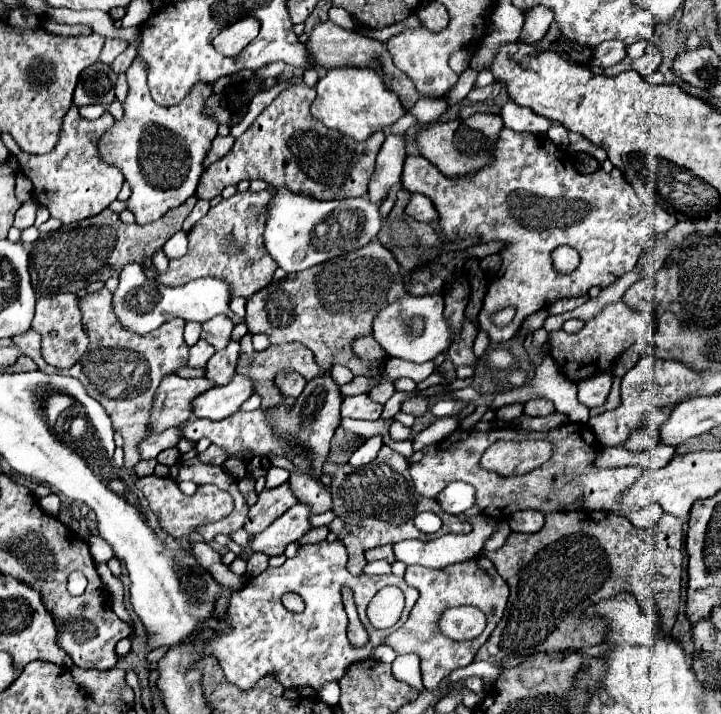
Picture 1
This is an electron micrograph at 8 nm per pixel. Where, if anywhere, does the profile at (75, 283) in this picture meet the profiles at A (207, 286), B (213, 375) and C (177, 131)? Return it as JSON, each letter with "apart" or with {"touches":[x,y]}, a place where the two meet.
{"A":{"touches":[129,262]},"B":"apart","C":{"touches":[165,212]}}

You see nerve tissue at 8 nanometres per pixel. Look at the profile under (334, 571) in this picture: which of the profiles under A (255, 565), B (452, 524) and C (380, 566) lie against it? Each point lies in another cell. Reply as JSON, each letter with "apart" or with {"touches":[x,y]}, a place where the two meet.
{"A":{"touches":[259,574]},"B":{"touches":[348,559]},"C":{"touches":[376,574]}}

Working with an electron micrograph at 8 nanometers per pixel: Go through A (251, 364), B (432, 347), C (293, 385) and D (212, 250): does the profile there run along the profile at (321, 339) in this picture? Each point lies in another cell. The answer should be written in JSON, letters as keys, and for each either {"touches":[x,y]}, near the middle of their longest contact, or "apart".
{"A":{"touches":[307,349]},"B":{"touches":[383,307]},"C":"apart","D":{"touches":[259,289]}}

